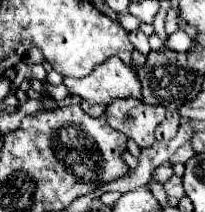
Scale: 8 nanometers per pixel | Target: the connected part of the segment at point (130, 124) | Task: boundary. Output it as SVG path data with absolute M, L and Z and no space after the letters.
M116 99L112 105L106 105L108 125L134 139L140 149L154 143L154 129L164 117L164 105L144 105L138 99Z

